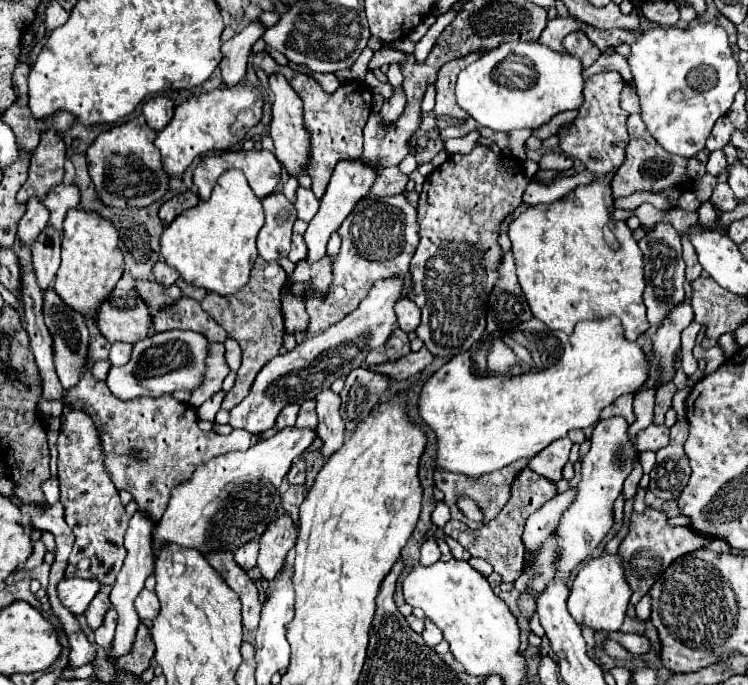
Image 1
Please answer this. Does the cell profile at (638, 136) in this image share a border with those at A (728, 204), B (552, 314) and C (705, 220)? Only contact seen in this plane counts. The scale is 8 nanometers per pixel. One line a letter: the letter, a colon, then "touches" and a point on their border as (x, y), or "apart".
A: apart
B: touches (610, 187)
C: apart

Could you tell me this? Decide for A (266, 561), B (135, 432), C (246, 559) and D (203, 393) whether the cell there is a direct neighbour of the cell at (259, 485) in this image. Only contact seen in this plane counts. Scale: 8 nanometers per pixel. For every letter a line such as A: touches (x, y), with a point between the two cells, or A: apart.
A: touches (266, 527)
B: touches (193, 474)
C: touches (245, 543)
D: apart

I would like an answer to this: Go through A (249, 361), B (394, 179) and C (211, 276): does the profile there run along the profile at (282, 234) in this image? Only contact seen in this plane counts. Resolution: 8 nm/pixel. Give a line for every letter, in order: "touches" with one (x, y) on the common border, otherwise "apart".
A: touches (268, 259)
B: apart
C: touches (260, 227)

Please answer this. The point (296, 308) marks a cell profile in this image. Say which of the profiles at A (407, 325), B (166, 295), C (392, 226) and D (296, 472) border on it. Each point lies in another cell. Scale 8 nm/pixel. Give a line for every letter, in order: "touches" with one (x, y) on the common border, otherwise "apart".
A: apart
B: apart
C: touches (306, 313)
D: apart

